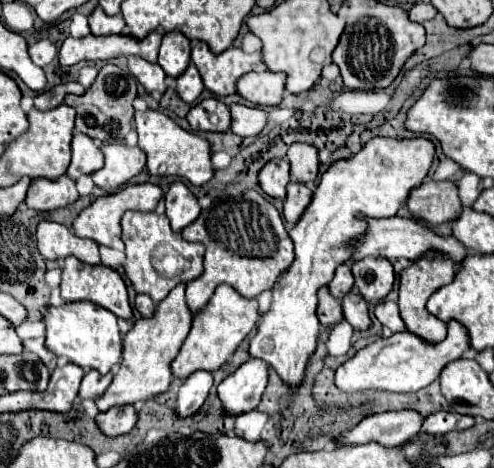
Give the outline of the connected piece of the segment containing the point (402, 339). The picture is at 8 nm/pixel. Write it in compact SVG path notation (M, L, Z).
M451 320L447 338L439 344L425 344L419 336L409 332L393 334L391 338L377 338L373 344L359 350L351 360L335 370L335 386L343 392L363 392L363 390L387 390L387 392L417 392L431 382L435 382L443 370L453 360L469 348L469 336L465 328Z

